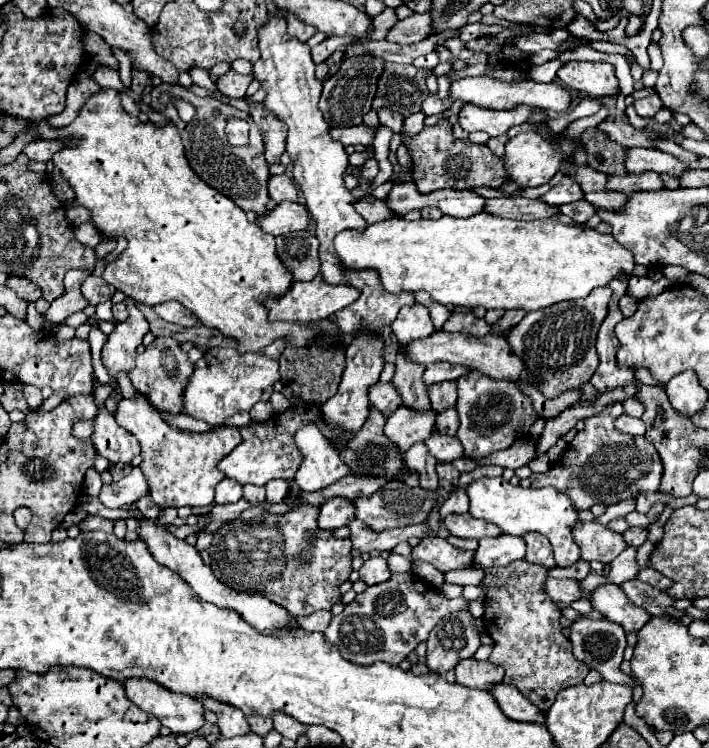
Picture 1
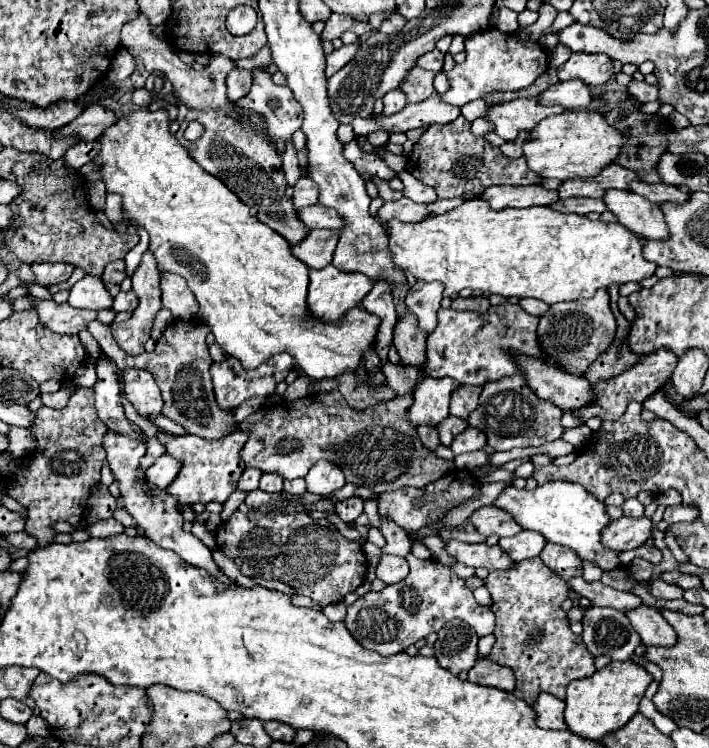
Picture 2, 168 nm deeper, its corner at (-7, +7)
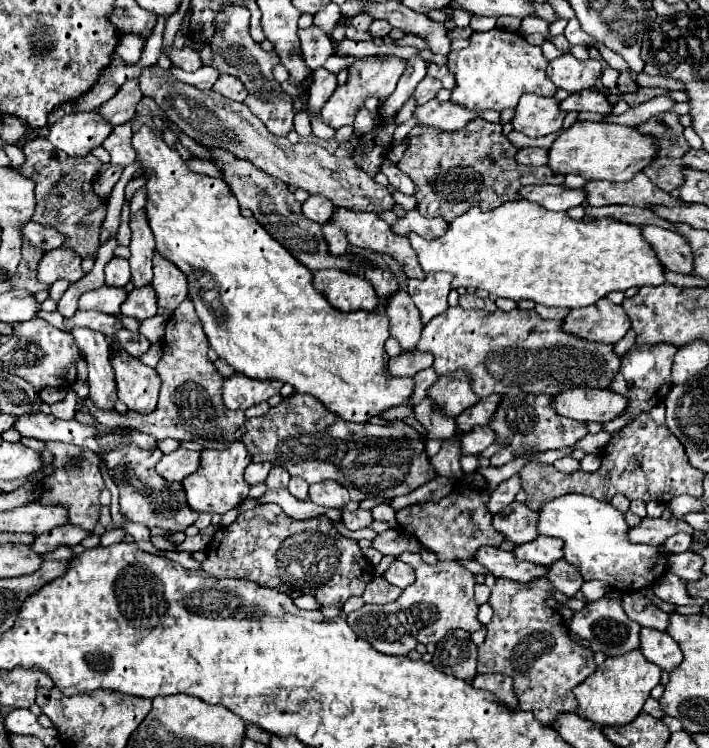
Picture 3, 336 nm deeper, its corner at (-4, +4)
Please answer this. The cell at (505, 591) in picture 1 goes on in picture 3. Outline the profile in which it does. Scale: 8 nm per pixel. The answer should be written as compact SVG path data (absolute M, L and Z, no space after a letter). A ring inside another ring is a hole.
M496 579L490 595L494 609L492 621L486 625L486 641L478 647L478 673L502 673L514 679L514 691L520 709L534 713L542 725L556 721L560 713L574 713L578 703L572 693L588 675L596 671L594 653L572 641L558 611L546 607L552 583L536 579L532 583L516 583L512 579Z

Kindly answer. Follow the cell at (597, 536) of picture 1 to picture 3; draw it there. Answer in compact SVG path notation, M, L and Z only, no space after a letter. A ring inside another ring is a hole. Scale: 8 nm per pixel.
M644 517L642 523L638 527L632 527L628 537L632 543L646 543L646 545L662 545L668 537L676 535L676 533L690 533L692 535L692 527L682 521L682 519L650 519Z

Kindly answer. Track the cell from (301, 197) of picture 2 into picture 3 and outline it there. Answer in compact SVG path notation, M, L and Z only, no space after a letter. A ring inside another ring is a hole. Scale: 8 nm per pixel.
M310 195L304 205L302 205L302 211L304 215L310 219L310 221L316 221L318 225L326 225L330 219L332 219L332 203L320 195Z

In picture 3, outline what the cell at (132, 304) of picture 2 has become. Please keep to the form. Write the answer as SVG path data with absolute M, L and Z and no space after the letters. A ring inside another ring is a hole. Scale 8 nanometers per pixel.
M140 287L128 293L128 299L122 305L122 315L134 317L134 319L148 319L158 313L158 303L156 303L156 293L152 287Z

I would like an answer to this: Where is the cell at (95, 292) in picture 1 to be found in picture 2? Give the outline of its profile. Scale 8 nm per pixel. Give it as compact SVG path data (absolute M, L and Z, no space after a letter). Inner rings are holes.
M115 260L115 262L107 264L101 280L103 280L103 284L121 284L125 280L125 264L123 264L123 260Z

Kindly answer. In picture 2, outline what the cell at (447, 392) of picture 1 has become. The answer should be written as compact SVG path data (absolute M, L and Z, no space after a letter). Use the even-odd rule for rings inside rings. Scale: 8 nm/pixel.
M457 386L451 394L451 414L459 418L467 418L473 408L477 408L481 388L479 386Z

